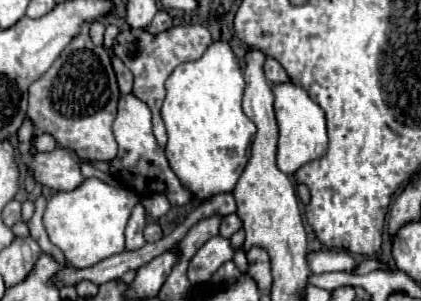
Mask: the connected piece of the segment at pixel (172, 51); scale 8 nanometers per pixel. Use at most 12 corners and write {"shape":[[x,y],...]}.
{"shape":[[205,26],[159,34],[121,30],[113,54],[133,72],[133,94],[161,122],[163,84],[175,66],[199,60],[213,40]]}

